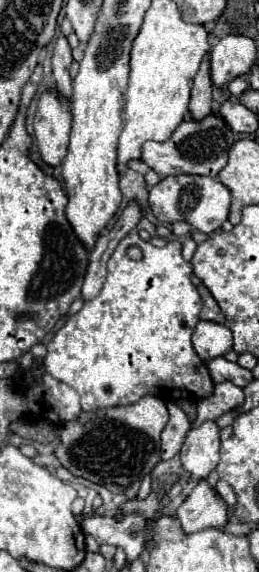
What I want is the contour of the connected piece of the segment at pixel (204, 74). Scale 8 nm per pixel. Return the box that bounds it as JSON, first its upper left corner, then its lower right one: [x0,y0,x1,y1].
[190,55,212,119]

